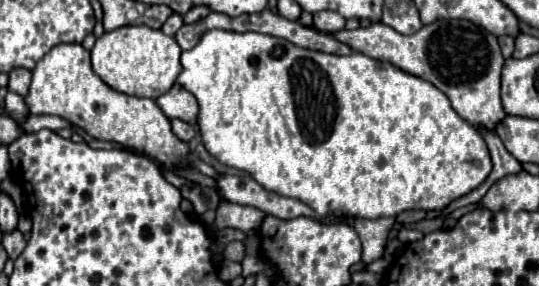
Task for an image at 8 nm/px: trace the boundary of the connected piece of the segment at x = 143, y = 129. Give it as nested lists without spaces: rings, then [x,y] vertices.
[[[62,43],[48,51],[32,71],[32,85],[24,97],[30,113],[34,115],[58,115],[80,127],[94,139],[114,141],[118,145],[130,147],[152,161],[156,161],[164,171],[174,167],[188,167],[190,147],[172,133],[170,119],[162,113],[154,99],[140,99],[108,87],[90,67],[90,53],[82,45]]]

